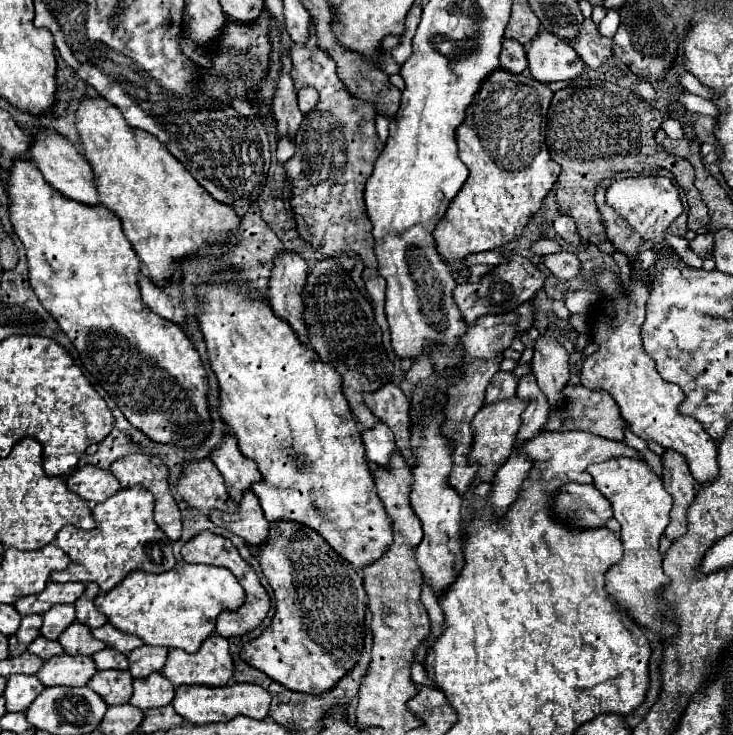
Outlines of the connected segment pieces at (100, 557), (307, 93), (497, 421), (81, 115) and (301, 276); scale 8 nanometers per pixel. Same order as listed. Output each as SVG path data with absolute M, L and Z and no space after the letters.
M143 485L129 489L119 489L113 497L97 503L93 509L93 519L97 529L83 531L79 527L65 527L57 533L55 543L69 555L71 563L63 571L53 571L51 581L67 583L97 583L101 591L111 591L119 585L127 573L143 569L147 573L165 573L175 567L175 557L171 551L169 537L153 521L153 493Z
M301 89L301 91L297 93L297 99L299 99L299 109L301 109L301 113L309 113L309 111L317 105L319 95L317 95L315 89Z
M511 397L511 399L505 399L505 401L485 405L477 413L477 417L473 419L473 453L469 453L469 461L477 461L479 469L477 469L477 477L473 479L471 487L475 487L479 483L491 483L497 469L511 455L517 431L521 427L521 413L525 411L525 405L527 405L525 401Z
M85 95L79 101L79 109L75 111L75 127L85 147L83 157L89 161L95 173L99 203L111 209L113 213L117 213L117 217L123 223L127 239L131 241L137 257L143 263L147 277L153 277L153 281L159 281L159 285L171 277L171 269L175 261L195 253L205 243L213 243L221 237L231 235L239 225L237 213L229 205L215 201L193 179L193 175L163 145L159 145L157 137L145 133L143 129L129 127L123 113L117 107L109 105L109 101L105 101L103 97Z
M281 251L273 259L273 269L269 277L269 303L283 321L287 321L307 343L305 323L301 319L301 291L307 277L307 263L301 255L293 251Z

